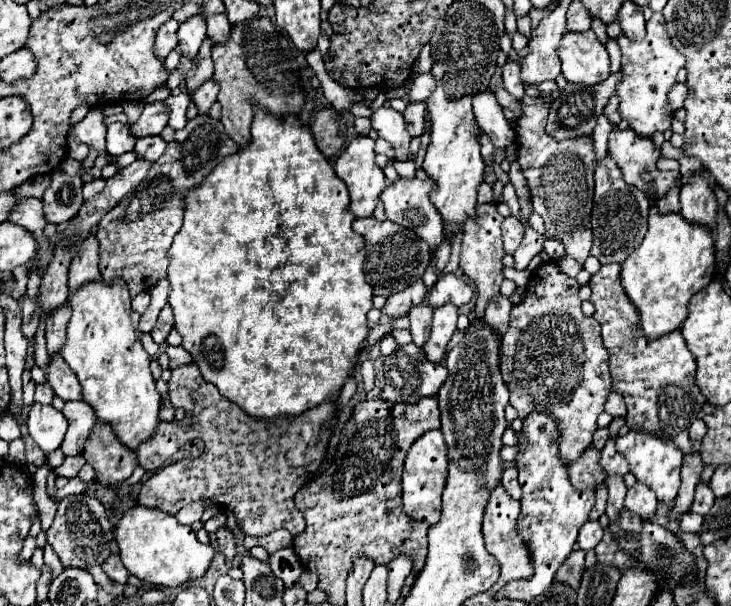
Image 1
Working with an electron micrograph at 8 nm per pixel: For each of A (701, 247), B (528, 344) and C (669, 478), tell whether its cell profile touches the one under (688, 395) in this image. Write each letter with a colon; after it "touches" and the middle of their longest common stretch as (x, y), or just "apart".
A: touches (638, 311)
B: touches (605, 349)
C: touches (661, 437)

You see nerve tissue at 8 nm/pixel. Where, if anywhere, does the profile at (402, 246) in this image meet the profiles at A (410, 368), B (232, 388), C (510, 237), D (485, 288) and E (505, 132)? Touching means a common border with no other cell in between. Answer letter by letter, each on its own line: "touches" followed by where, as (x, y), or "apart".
A: apart
B: touches (364, 257)
C: apart
D: apart
E: apart

